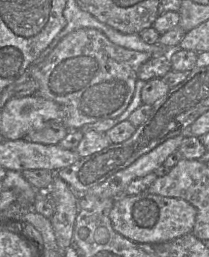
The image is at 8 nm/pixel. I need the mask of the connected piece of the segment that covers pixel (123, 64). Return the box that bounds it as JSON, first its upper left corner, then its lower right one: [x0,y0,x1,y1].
[31,28,150,130]

